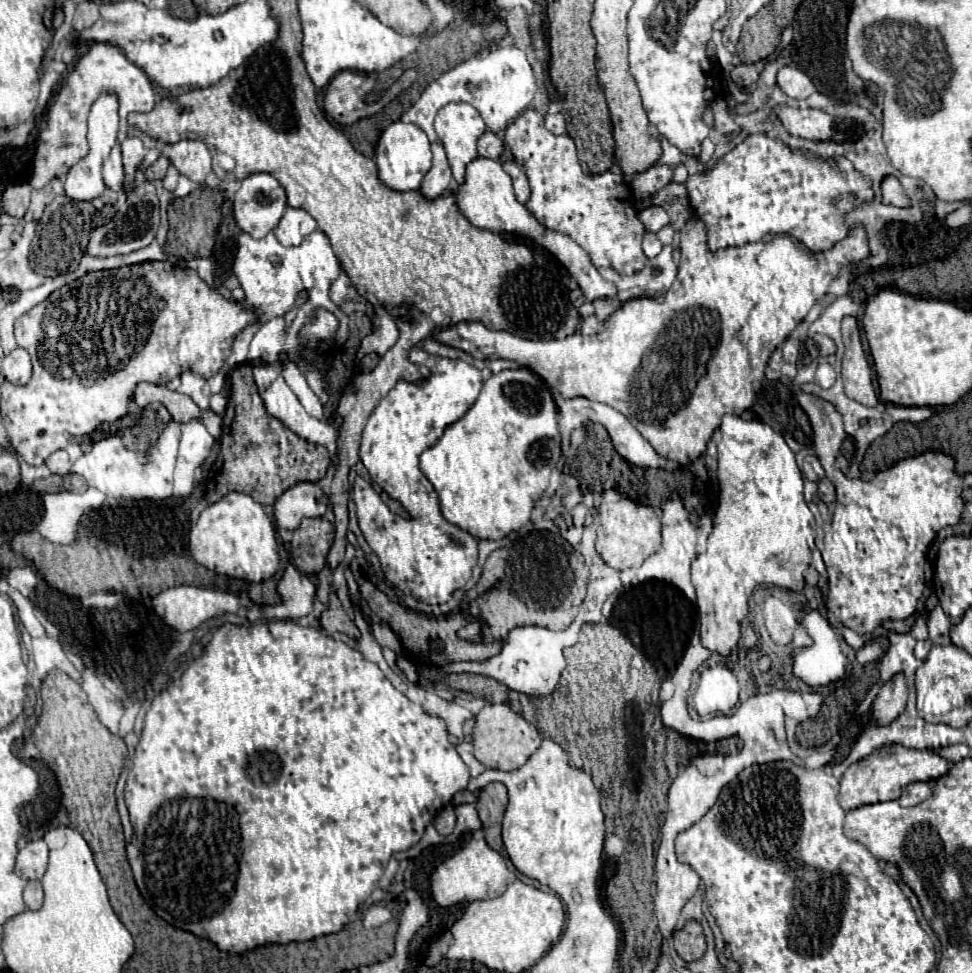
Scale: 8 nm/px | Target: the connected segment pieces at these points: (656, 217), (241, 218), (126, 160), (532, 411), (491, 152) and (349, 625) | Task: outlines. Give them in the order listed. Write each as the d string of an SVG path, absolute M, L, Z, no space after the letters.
M651 207L651 209L645 209L639 213L643 225L647 231L651 233L657 233L661 231L665 225L669 225L669 215L665 213L663 207Z
M255 173L243 179L233 201L237 225L255 239L271 233L287 209L281 183L269 173Z
M127 137L123 141L123 167L125 167L125 187L135 183L135 173L143 161L145 149L141 139L137 137Z
M515 369L515 371L501 371L497 375L491 375L483 383L483 389L479 393L477 401L471 405L471 409L459 421L449 425L445 429L443 437L421 455L421 471L427 475L427 479L435 487L437 495L439 495L439 503L441 503L441 513L443 513L443 517L449 523L453 523L459 529L471 533L475 539L503 539L511 531L517 531L517 529L521 529L523 525L529 523L529 515L533 511L533 505L541 497L541 493L547 489L549 473L553 471L553 467L559 461L559 457L561 457L561 437L559 437L559 429L557 429L557 405L555 405L555 401L551 397L551 391L541 381L541 377L537 377L533 371L529 371L529 369Z
M487 131L487 133L481 135L481 139L477 143L477 149L479 149L481 157L489 157L489 159L497 161L503 155L503 141L495 133Z
M331 595L331 601L329 601L329 609L321 615L321 625L327 633L345 633L347 637L351 637L353 641L359 641L361 639L361 633L359 629L355 627L355 623L347 617L347 613L343 611L339 599L335 595Z

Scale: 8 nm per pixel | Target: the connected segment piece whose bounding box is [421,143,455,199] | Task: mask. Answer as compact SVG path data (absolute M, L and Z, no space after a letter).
M433 143L431 151L433 151L433 165L421 183L421 193L425 193L425 197L429 197L429 199L447 193L455 185L443 145Z

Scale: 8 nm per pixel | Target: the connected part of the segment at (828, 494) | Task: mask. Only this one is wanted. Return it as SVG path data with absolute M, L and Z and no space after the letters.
M821 479L819 481L819 495L821 495L821 499L825 503L835 501L835 487L833 487L833 483L829 479Z

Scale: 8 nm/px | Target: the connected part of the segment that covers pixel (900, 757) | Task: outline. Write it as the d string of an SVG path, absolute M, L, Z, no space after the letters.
M901 745L875 749L869 757L853 763L843 773L841 789L839 789L839 805L843 807L843 811L851 811L861 805L899 799L905 785L909 785L913 781L937 779L937 777L945 775L949 771L949 767L951 767L951 763L947 763L943 757L939 757L937 753L933 753L929 749L917 751L917 749L905 749Z

